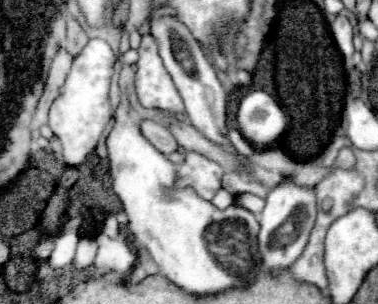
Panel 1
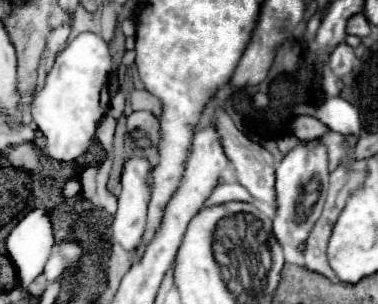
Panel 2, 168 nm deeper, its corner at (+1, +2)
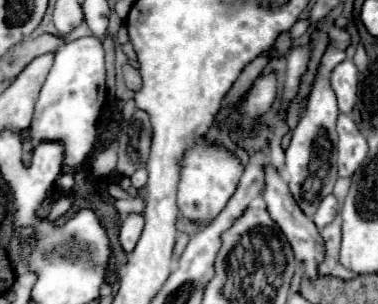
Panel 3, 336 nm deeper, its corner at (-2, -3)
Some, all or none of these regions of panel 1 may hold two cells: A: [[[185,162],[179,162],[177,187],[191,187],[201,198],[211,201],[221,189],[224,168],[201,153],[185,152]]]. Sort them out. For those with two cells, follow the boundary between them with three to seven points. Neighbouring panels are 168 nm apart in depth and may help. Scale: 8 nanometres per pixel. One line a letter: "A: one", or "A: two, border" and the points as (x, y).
A: one

